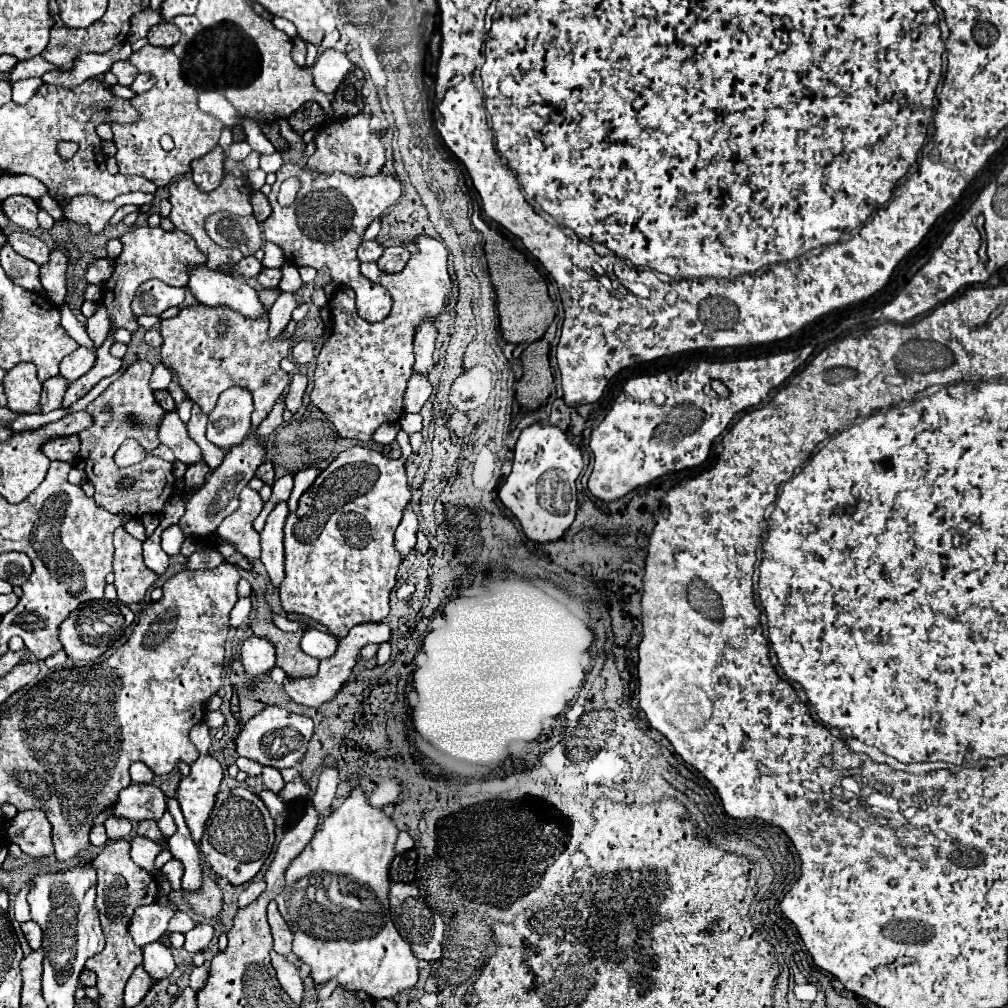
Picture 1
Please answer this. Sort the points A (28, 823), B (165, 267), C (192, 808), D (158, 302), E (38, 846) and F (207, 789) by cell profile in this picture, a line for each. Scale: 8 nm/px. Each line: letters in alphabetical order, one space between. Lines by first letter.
A E
B
C F
D

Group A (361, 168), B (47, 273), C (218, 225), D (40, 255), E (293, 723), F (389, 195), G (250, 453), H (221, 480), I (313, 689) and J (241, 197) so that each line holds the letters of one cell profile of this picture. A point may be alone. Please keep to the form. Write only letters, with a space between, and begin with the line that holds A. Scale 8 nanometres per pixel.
A
B
C
D
E
F
G H
I
J

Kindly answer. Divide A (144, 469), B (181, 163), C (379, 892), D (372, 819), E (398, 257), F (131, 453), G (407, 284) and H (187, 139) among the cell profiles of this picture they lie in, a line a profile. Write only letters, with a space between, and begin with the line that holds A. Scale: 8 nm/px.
A
B H
C D
E
F
G

